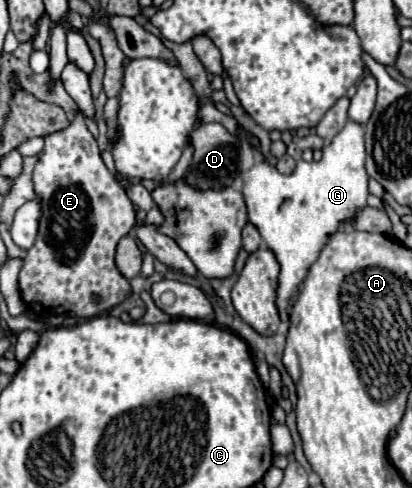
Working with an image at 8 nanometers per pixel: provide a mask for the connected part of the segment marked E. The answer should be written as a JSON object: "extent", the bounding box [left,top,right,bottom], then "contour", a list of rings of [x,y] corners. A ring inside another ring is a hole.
{"extent":[20,112,134,320],"contour":[[[80,112],[66,130],[50,134],[44,140],[46,146],[36,162],[32,176],[36,196],[42,198],[42,218],[38,238],[28,250],[24,266],[20,270],[22,300],[32,312],[40,314],[40,318],[74,312],[78,318],[84,320],[106,314],[110,308],[122,304],[130,294],[130,282],[118,272],[114,264],[114,254],[120,238],[134,228],[134,206],[126,190],[104,166],[96,138],[88,132]]]}

